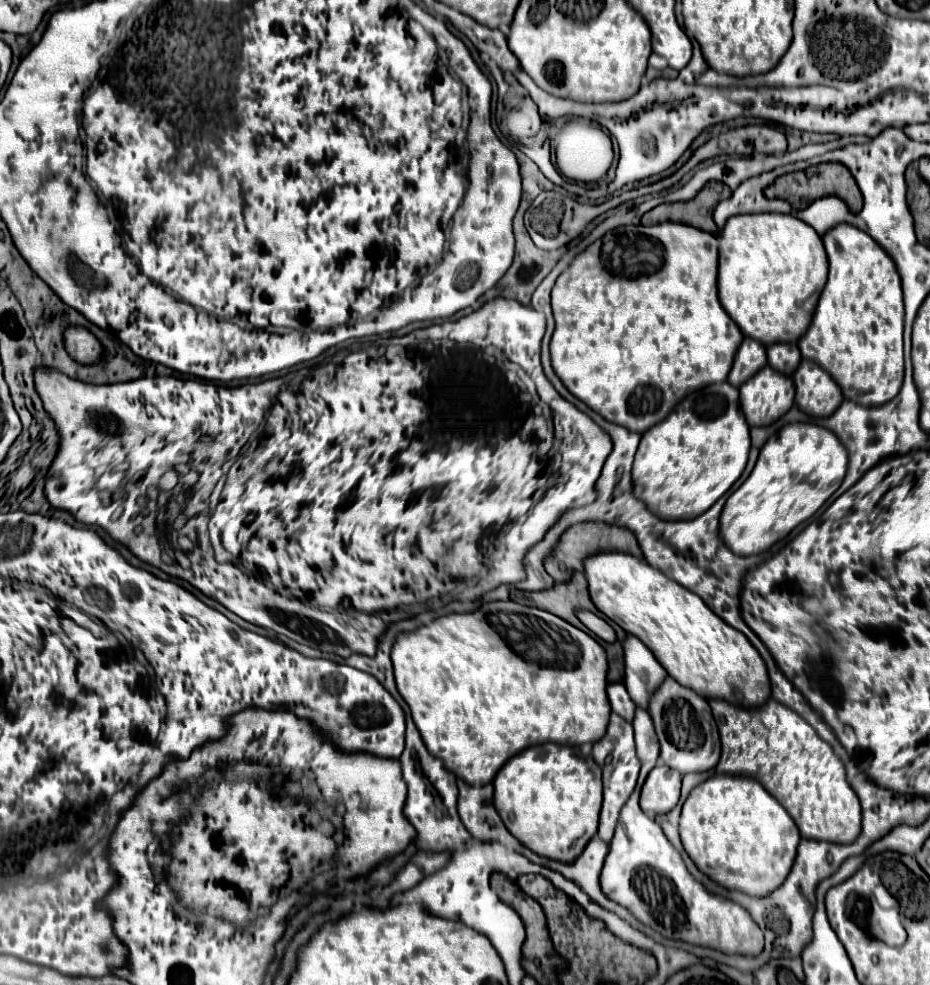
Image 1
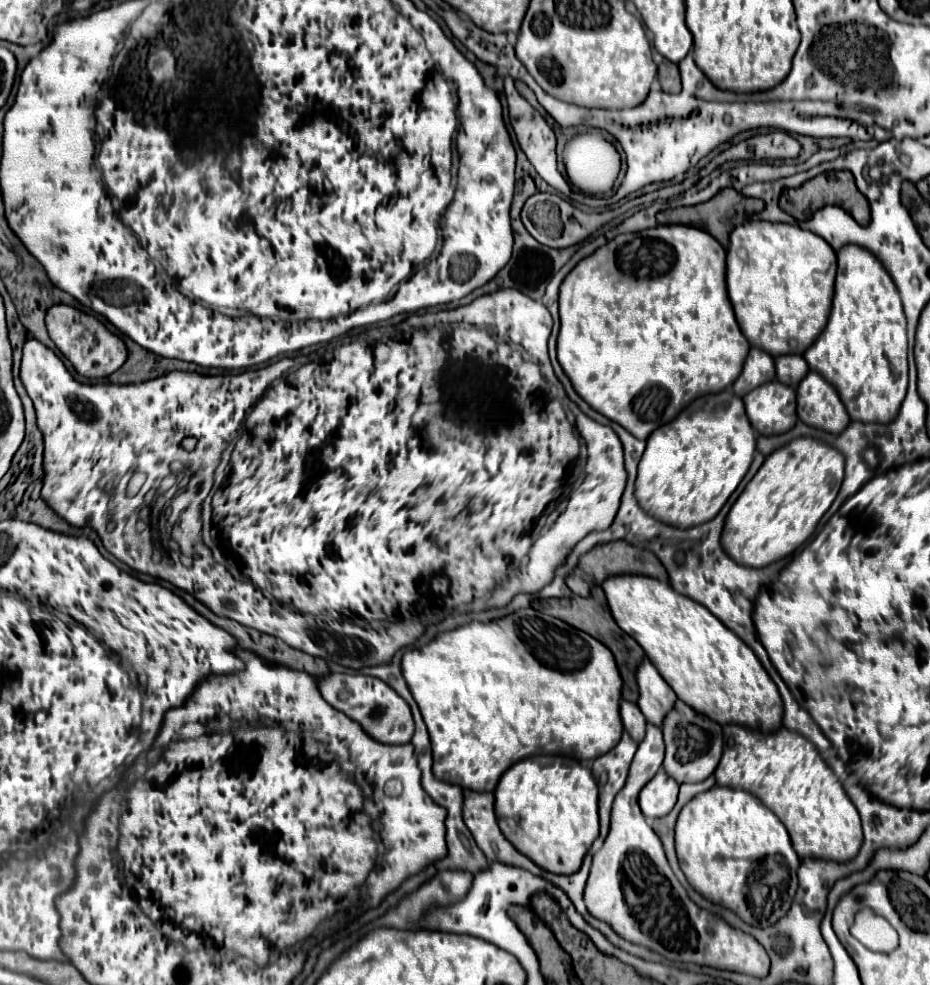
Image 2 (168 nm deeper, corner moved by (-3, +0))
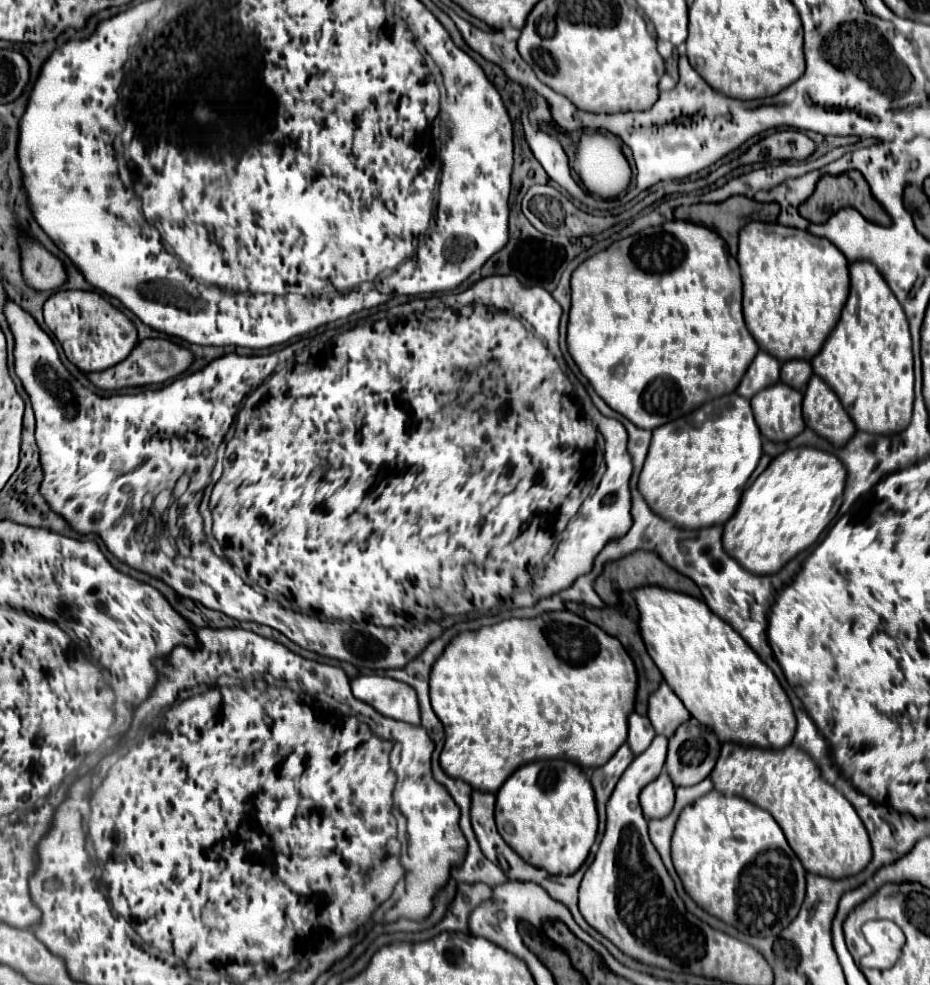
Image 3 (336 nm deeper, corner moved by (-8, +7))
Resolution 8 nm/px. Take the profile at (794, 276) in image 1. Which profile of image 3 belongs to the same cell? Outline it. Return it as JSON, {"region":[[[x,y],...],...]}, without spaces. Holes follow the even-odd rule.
{"region":[[[750,223],[740,231],[738,263],[744,283],[744,319],[758,347],[772,353],[780,363],[790,359],[812,361],[828,339],[828,333],[836,327],[844,301],[848,299],[848,259],[828,239],[814,237],[808,231],[778,223]]]}

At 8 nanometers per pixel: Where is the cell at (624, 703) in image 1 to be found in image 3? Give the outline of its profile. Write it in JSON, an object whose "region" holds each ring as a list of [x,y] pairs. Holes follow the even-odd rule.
{"region":[[[638,713],[630,715],[630,729],[628,729],[628,747],[632,747],[634,755],[640,755],[646,751],[646,747],[652,743],[656,737],[648,717],[642,717]]]}

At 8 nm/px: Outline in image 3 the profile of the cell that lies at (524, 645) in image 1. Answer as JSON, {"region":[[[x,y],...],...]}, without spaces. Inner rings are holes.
{"region":[[[552,611],[552,613],[544,613],[542,617],[536,617],[536,619],[508,619],[498,625],[492,625],[492,627],[482,627],[476,633],[472,633],[472,631],[460,633],[456,639],[452,639],[446,645],[444,653],[436,659],[436,663],[432,667],[432,675],[430,675],[432,709],[438,715],[438,719],[442,721],[444,731],[446,731],[446,743],[444,743],[444,749],[440,755],[440,765],[446,771],[446,775],[450,775],[454,779],[462,779],[472,789],[480,789],[480,791],[488,791],[488,793],[496,793],[500,789],[500,785],[510,777],[510,773],[516,771],[520,765],[540,761],[540,759],[566,759],[566,761],[580,765],[582,769],[604,765],[604,761],[608,761],[608,757],[612,757],[612,753],[616,753],[616,749],[626,741],[628,717],[634,711],[636,687],[638,687],[636,667],[634,667],[634,661],[628,655],[628,651],[622,647],[622,643],[616,637],[604,633],[598,625],[594,625],[594,623],[586,621],[584,617],[578,617],[576,613],[570,613],[570,611]]]}

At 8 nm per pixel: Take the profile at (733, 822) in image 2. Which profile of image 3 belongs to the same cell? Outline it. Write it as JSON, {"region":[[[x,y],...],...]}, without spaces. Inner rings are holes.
{"region":[[[712,791],[684,807],[672,837],[672,863],[686,893],[698,907],[748,935],[778,937],[792,923],[804,901],[806,871],[792,853],[780,825],[768,811],[736,795]]]}

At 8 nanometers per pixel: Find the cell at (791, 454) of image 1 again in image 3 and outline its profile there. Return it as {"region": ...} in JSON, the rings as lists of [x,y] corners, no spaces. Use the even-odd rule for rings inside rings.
{"region":[[[800,447],[788,449],[744,491],[736,513],[724,525],[724,551],[750,573],[778,573],[800,551],[814,545],[842,505],[846,469],[832,453]]]}

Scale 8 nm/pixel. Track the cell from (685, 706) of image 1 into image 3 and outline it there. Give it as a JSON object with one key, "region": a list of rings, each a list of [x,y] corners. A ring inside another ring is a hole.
{"region":[[[690,719],[688,723],[680,725],[674,737],[668,741],[668,757],[666,757],[666,771],[672,777],[672,783],[676,787],[688,787],[704,781],[704,777],[710,775],[710,771],[716,765],[720,753],[720,741],[714,733],[708,733],[706,727],[702,727],[696,719]]]}

